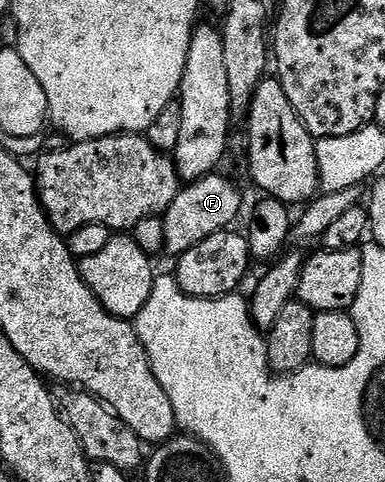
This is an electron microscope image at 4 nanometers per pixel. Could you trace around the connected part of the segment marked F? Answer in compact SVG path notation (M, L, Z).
M220 172L210 173L208 177L186 184L178 193L175 203L164 213L165 235L168 252L180 255L195 247L195 243L203 243L207 235L215 235L219 231L229 229L232 221L241 213L241 193L237 185Z

